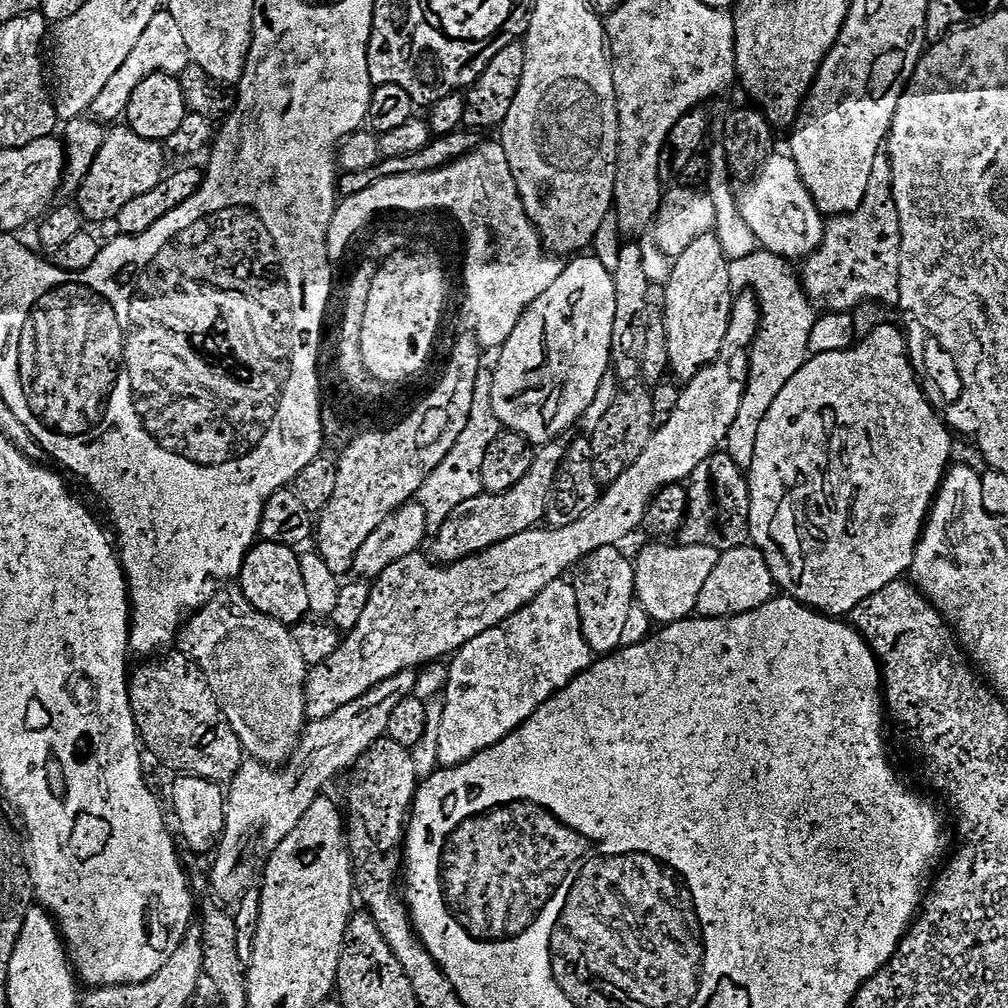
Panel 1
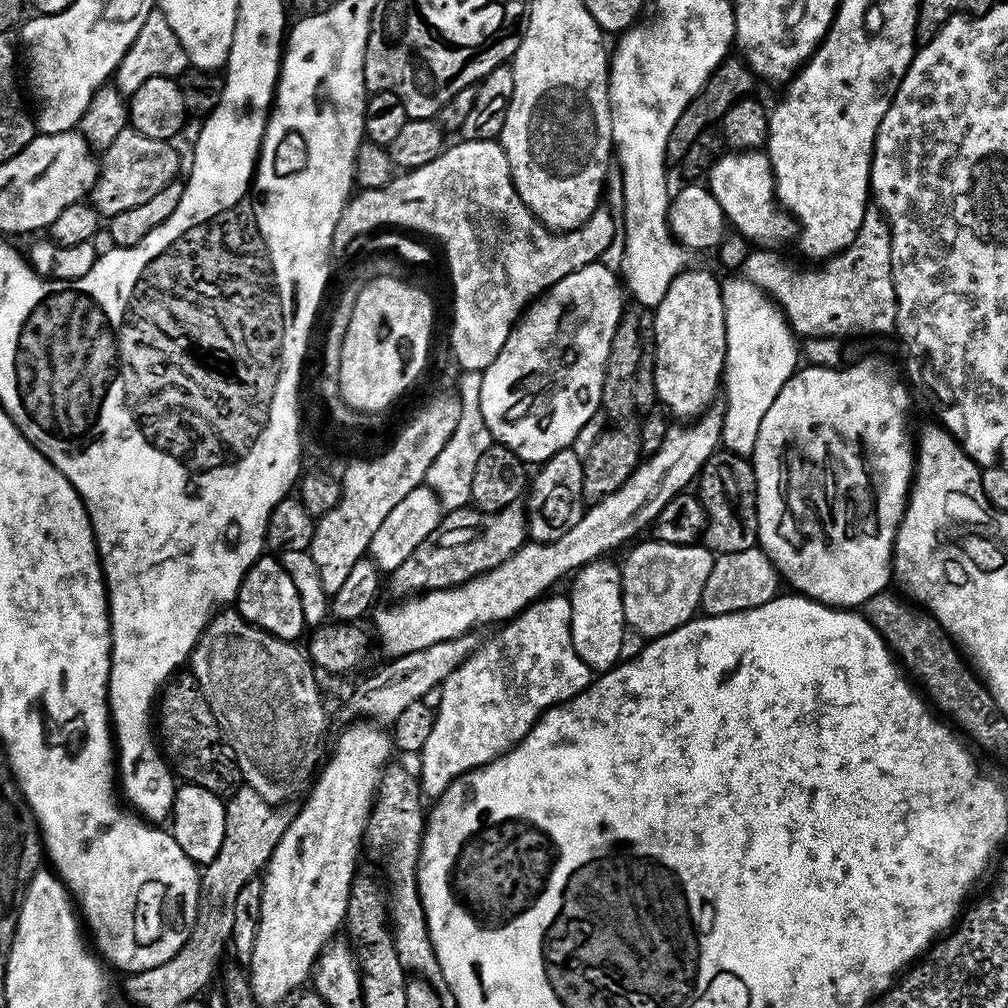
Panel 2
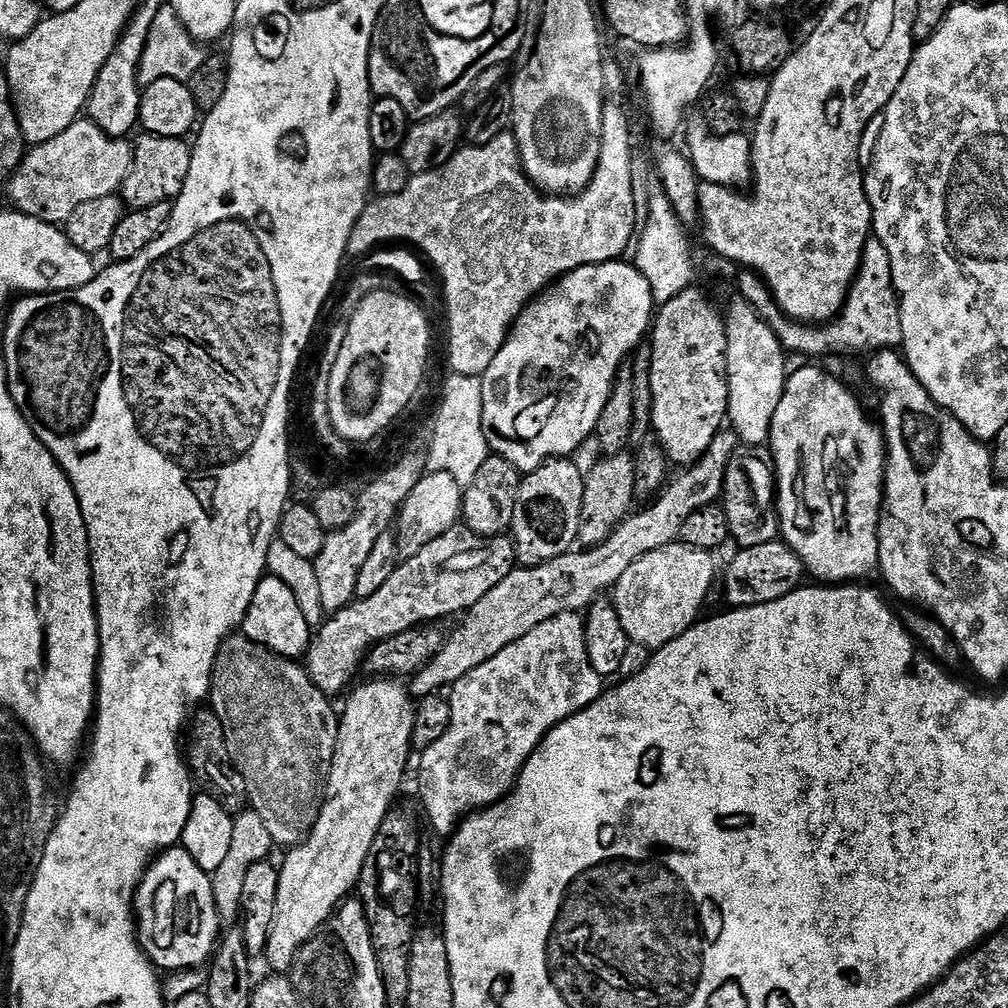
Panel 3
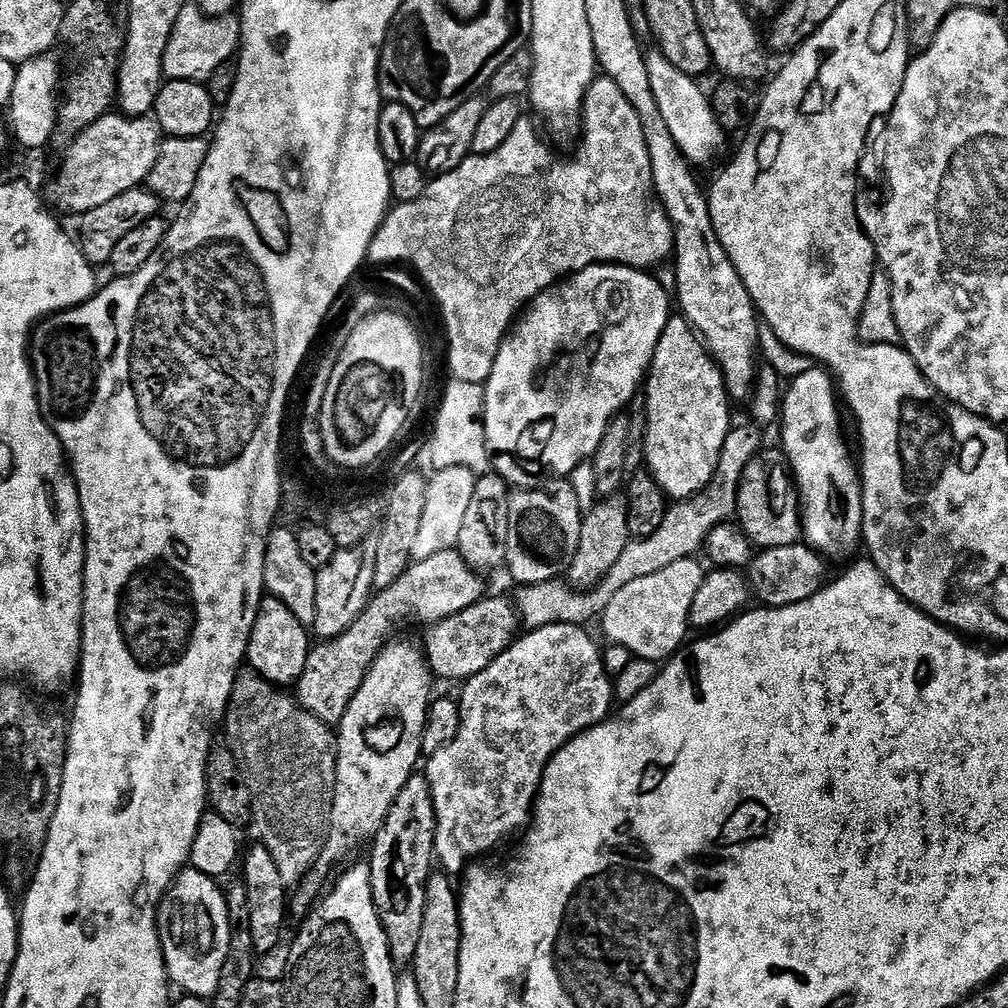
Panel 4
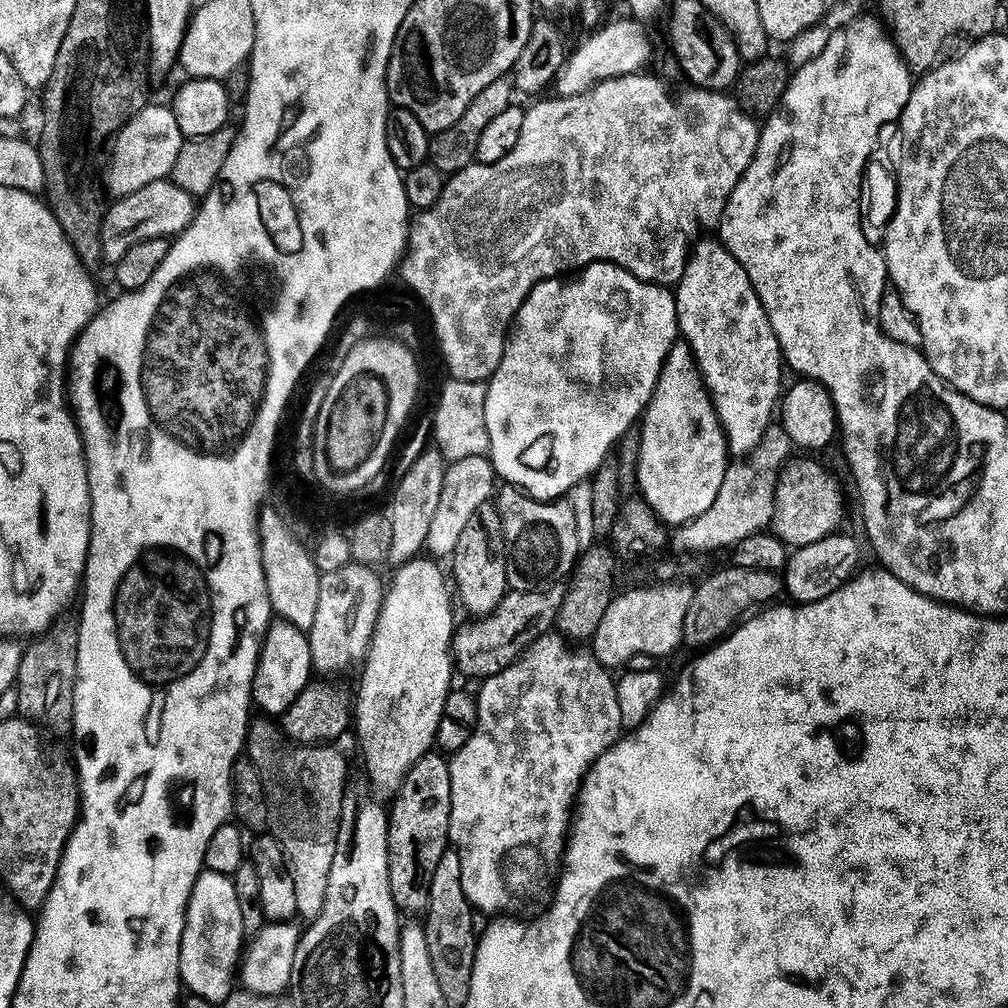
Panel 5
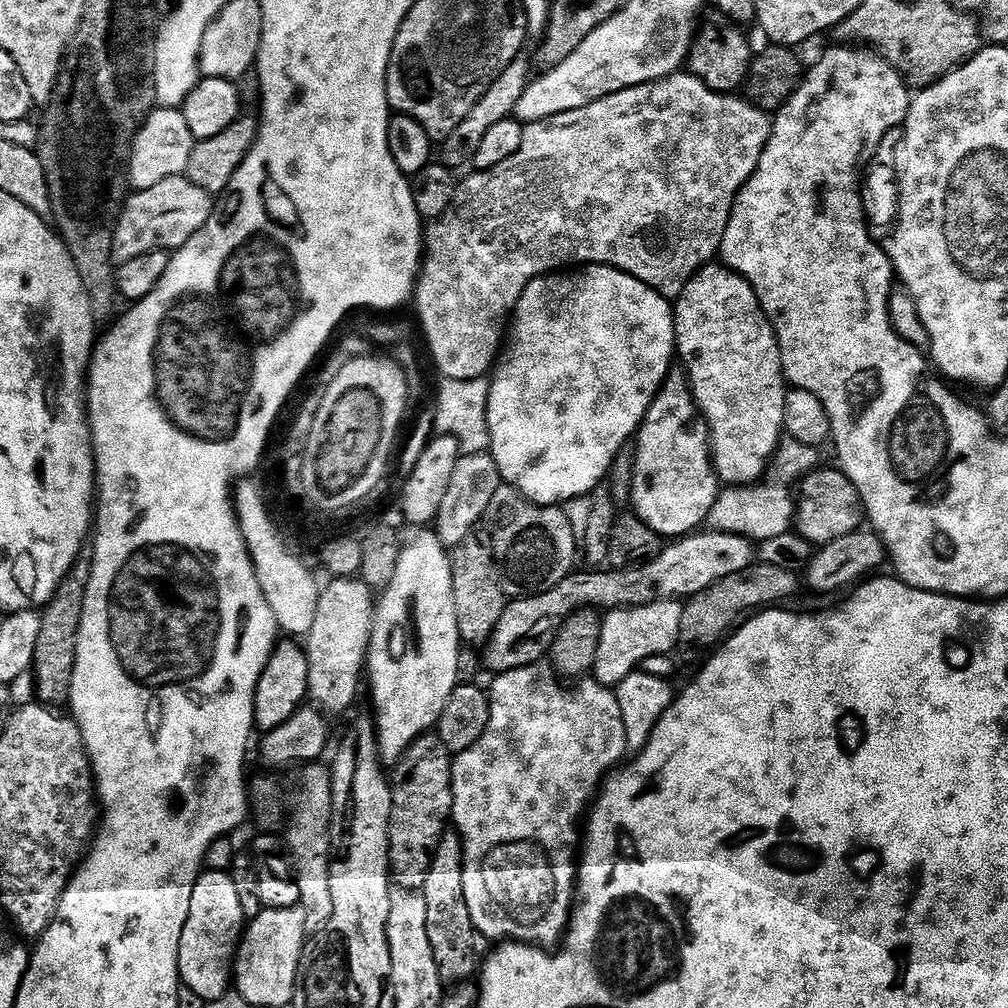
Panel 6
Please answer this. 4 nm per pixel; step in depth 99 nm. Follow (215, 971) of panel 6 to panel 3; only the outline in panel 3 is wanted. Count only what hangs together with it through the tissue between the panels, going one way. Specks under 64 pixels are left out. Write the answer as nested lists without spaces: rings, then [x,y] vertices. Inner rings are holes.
[[[182,846],[159,853],[149,864],[143,880],[136,887],[134,916],[140,927],[138,941],[145,955],[157,969],[165,968],[165,973],[168,974],[203,969],[211,961],[222,936],[220,915],[214,906],[211,875],[203,872],[198,862],[194,862],[194,858],[190,858],[190,854]]]

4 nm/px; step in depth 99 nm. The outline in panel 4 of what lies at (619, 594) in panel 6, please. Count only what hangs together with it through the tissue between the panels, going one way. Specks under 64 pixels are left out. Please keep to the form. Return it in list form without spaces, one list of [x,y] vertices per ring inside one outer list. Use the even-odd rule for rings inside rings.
[[[485,595],[476,604],[466,610],[451,615],[437,624],[431,625],[425,632],[426,646],[424,657],[433,677],[437,679],[463,682],[474,674],[486,670],[494,658],[498,658],[517,639],[522,621],[515,603],[500,596]]]

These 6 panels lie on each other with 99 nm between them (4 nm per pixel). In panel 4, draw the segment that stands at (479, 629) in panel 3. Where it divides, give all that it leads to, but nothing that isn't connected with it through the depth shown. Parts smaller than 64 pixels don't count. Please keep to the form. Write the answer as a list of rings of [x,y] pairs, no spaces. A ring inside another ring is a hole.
[[[756,426],[752,428],[733,427],[722,446],[722,454],[718,458],[718,466],[710,482],[690,500],[673,503],[668,509],[666,518],[648,536],[629,539],[626,550],[618,557],[618,562],[610,569],[610,574],[602,578],[594,587],[581,590],[573,588],[563,579],[557,578],[541,584],[526,584],[517,587],[514,603],[525,629],[531,630],[550,626],[551,624],[578,624],[588,626],[592,619],[603,617],[606,606],[614,599],[614,594],[626,586],[626,582],[634,582],[638,578],[646,578],[649,574],[658,574],[658,570],[666,570],[673,562],[682,562],[695,557],[704,547],[704,540],[714,530],[714,526],[729,523],[736,515],[736,499],[738,486],[746,466],[761,451],[760,432]]]

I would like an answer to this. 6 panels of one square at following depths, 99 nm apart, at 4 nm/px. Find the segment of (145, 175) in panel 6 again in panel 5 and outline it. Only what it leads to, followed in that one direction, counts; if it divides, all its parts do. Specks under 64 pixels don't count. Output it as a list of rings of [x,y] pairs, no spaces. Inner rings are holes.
[[[146,106],[137,112],[115,133],[111,141],[112,157],[108,160],[104,184],[112,198],[129,196],[142,190],[142,186],[150,186],[150,182],[169,179],[178,154],[184,149],[186,138],[182,130],[178,130],[178,120],[174,118],[171,107],[152,107]]]

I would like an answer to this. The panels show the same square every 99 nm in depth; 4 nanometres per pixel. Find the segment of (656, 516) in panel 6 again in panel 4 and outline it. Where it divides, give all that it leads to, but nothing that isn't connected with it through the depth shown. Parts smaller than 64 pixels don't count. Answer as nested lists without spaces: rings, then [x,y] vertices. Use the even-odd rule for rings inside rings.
[[[669,315],[646,377],[648,429],[644,463],[669,501],[690,500],[710,482],[722,446],[734,427],[724,375],[695,328],[683,315]]]

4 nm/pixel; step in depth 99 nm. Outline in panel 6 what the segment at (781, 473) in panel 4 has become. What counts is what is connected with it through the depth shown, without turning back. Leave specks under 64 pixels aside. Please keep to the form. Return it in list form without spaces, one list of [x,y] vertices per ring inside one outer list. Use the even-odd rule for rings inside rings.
[[[835,467],[823,468],[811,472],[799,485],[794,521],[795,531],[814,546],[830,544],[852,532],[859,532],[866,520],[864,501],[860,499],[854,482]]]

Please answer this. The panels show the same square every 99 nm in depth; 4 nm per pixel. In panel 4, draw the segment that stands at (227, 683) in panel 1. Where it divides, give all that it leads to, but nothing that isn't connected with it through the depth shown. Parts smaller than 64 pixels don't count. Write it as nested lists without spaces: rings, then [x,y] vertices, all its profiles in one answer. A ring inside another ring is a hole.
[[[251,670],[236,675],[228,713],[224,716],[222,732],[228,735],[227,751],[236,760],[252,799],[252,824],[259,843],[270,850],[282,882],[295,889],[309,872],[313,871],[324,841],[328,838],[328,823],[334,802],[336,785],[336,738],[333,725],[314,718],[300,705],[291,691],[272,684]]]

